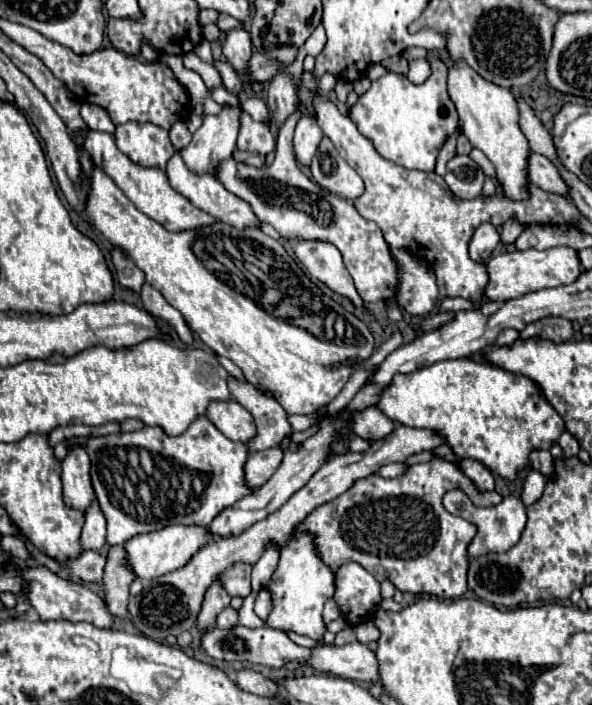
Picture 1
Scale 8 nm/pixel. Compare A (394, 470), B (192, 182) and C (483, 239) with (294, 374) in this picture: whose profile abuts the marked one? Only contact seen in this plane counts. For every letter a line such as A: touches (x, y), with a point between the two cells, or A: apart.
A: apart
B: touches (237, 228)
C: apart

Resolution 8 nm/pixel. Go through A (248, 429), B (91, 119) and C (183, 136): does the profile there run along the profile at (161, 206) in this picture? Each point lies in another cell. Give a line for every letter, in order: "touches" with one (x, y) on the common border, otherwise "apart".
A: apart
B: touches (101, 131)
C: apart

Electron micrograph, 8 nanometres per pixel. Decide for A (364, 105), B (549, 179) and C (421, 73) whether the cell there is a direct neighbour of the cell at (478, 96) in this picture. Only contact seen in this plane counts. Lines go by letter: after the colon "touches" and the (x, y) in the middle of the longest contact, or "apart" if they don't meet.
A: touches (450, 97)
B: touches (526, 167)
C: apart

